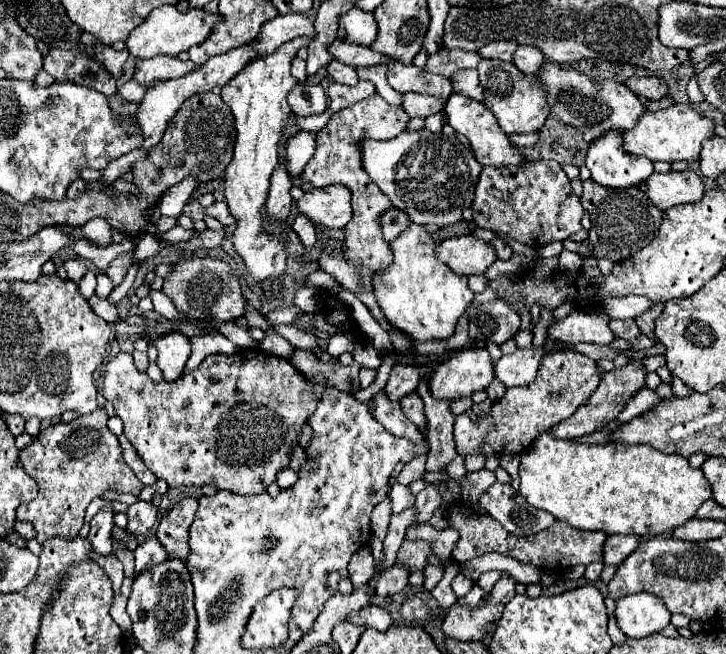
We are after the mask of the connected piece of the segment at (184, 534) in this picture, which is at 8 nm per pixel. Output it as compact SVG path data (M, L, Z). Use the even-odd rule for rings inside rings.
M183 499L177 507L173 507L169 513L163 515L157 537L167 549L169 557L185 559L185 553L189 551L187 539L189 539L189 525L193 523L197 511L197 499Z

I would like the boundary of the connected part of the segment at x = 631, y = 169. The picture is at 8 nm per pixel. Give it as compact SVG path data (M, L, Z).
M621 129L605 131L601 137L591 141L585 151L585 165L589 167L591 179L595 183L599 183L603 187L617 187L617 189L637 185L653 173L653 161L639 157L639 155L631 155L623 149L623 131Z

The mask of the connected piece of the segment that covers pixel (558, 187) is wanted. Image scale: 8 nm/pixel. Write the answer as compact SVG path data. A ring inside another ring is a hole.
M533 159L533 161L523 161L521 165L513 165L513 167L483 167L479 175L475 201L473 201L473 221L483 229L509 235L511 239L525 243L529 247L543 247L551 241L563 241L575 235L577 231L583 229L581 227L583 213L585 209L581 207L579 197L573 193L565 171L553 159Z

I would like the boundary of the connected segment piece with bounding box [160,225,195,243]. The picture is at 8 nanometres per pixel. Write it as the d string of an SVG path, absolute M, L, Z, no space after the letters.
M177 225L177 227L173 227L169 231L165 231L160 238L163 241L167 241L167 243L179 243L179 241L185 241L185 239L189 239L193 235L195 235L195 231L187 231L187 229L183 229L183 227Z

